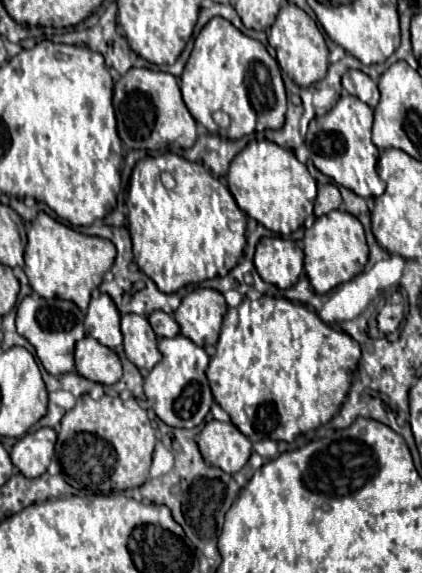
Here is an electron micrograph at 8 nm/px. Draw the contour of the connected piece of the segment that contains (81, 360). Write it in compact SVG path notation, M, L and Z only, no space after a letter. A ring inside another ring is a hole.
M85 336L75 346L75 370L83 378L105 386L111 386L121 378L121 362L117 354L91 336Z

